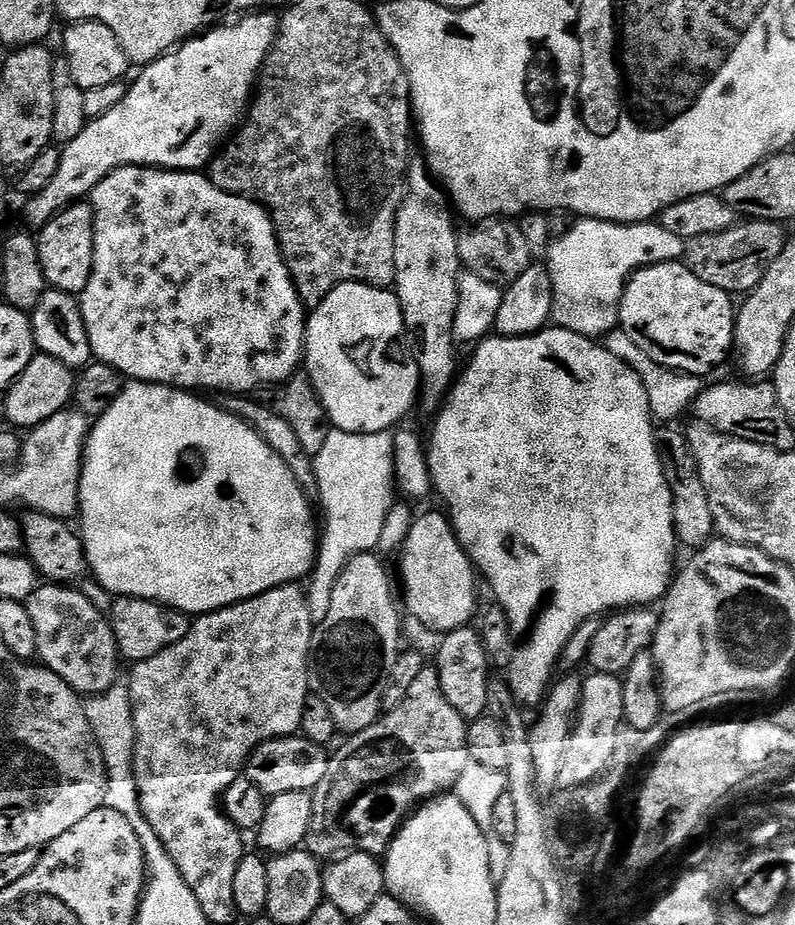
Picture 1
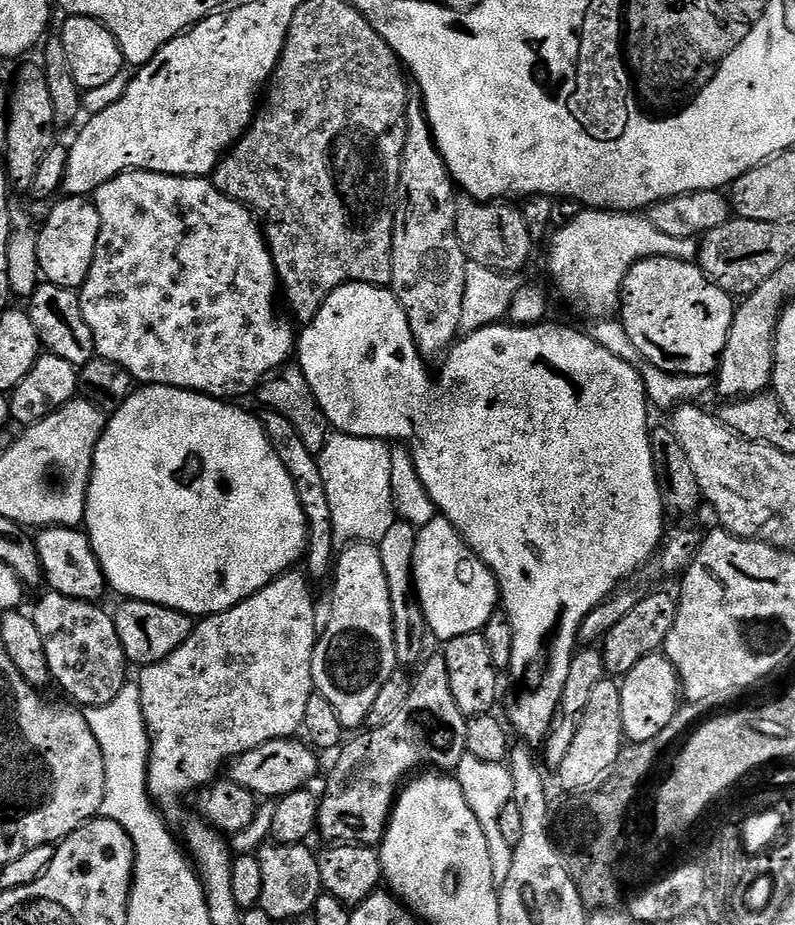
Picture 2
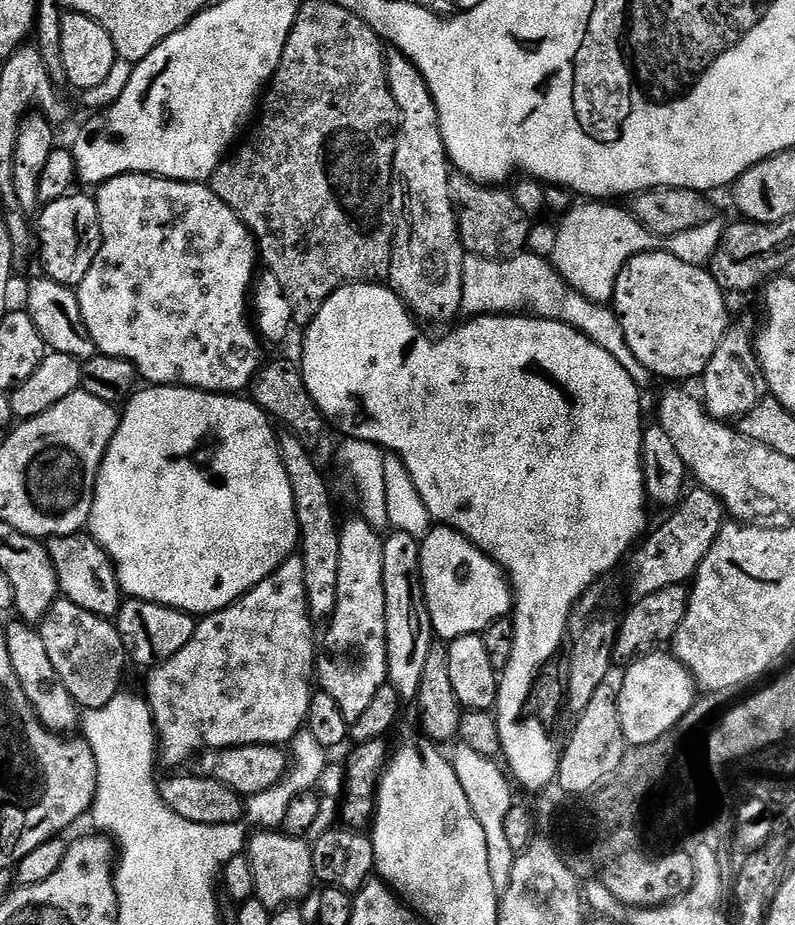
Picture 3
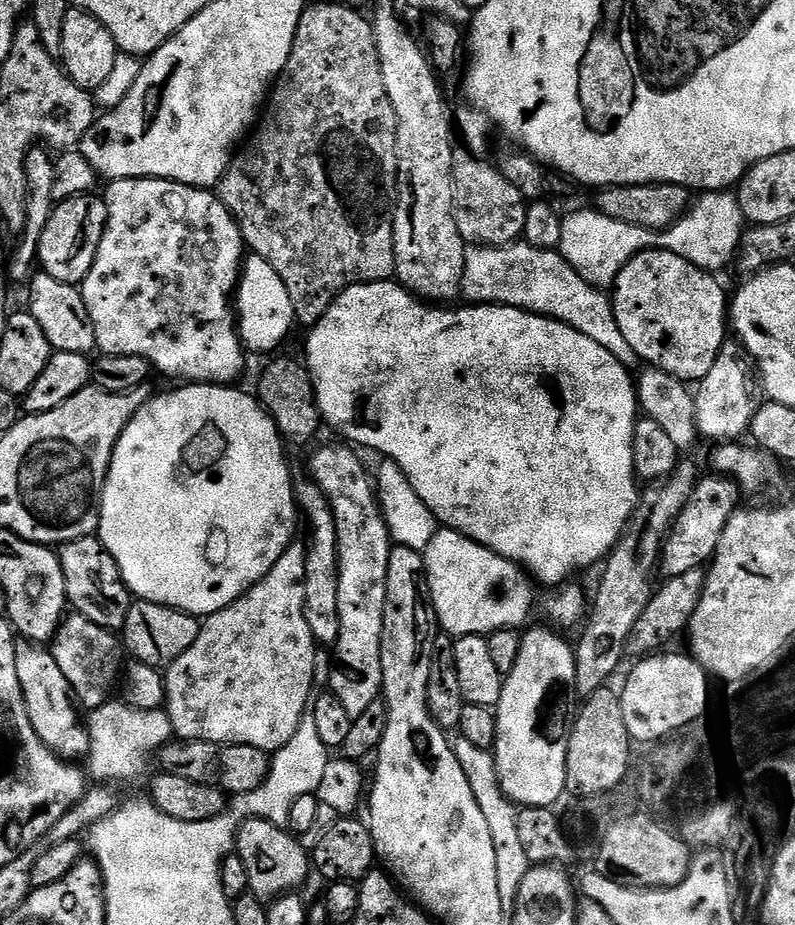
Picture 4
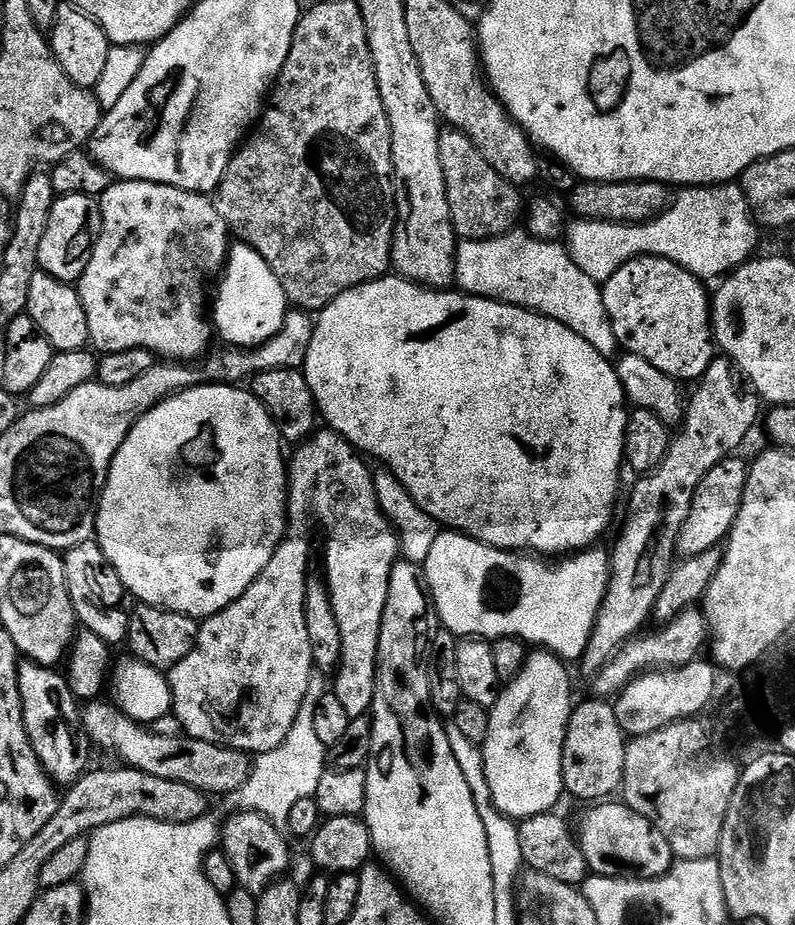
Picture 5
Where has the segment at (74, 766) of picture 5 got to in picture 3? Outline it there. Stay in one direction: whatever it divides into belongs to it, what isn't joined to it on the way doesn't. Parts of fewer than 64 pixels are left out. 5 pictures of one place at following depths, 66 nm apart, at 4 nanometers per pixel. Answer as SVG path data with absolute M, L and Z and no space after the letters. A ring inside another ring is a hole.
M19 619L3 629L6 634L6 650L10 650L10 663L14 666L14 674L18 674L18 682L22 682L22 691L36 711L40 723L50 732L72 734L77 731L82 720L82 712L72 702L70 690L62 686L62 678L58 678L58 670L50 662L50 653L46 650L46 642L42 642L39 631L33 625Z

